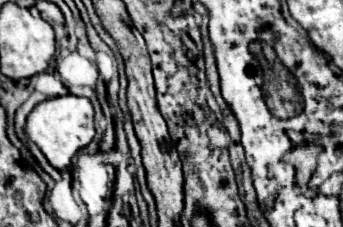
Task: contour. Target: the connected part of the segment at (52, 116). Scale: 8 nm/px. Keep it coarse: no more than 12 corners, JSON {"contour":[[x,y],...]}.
{"contour":[[44,100],[26,134],[54,168],[96,136],[92,102]]}

